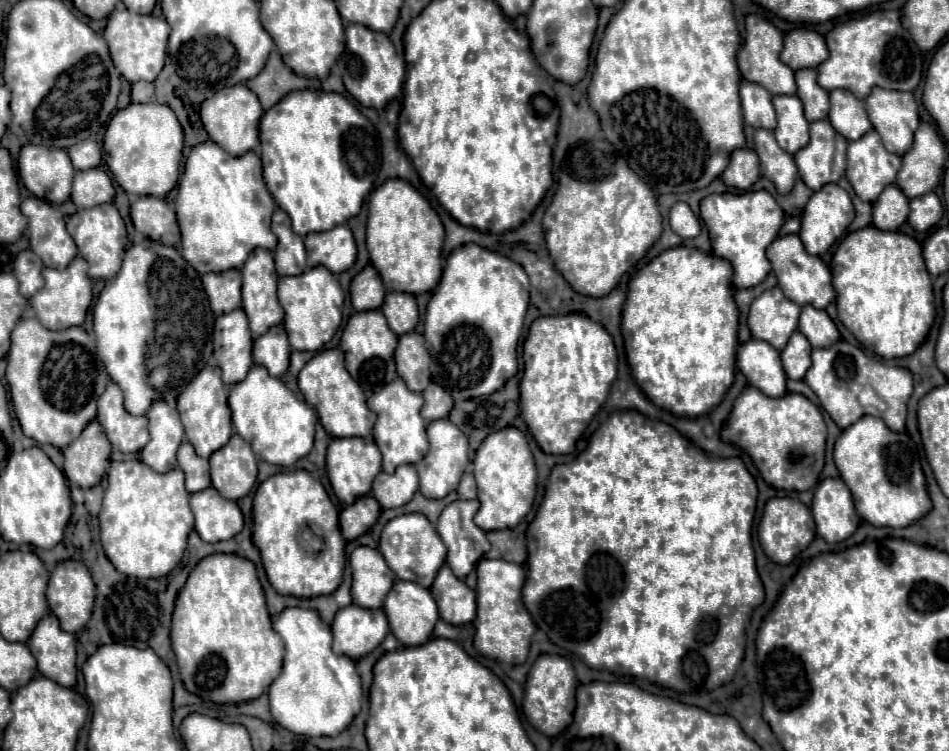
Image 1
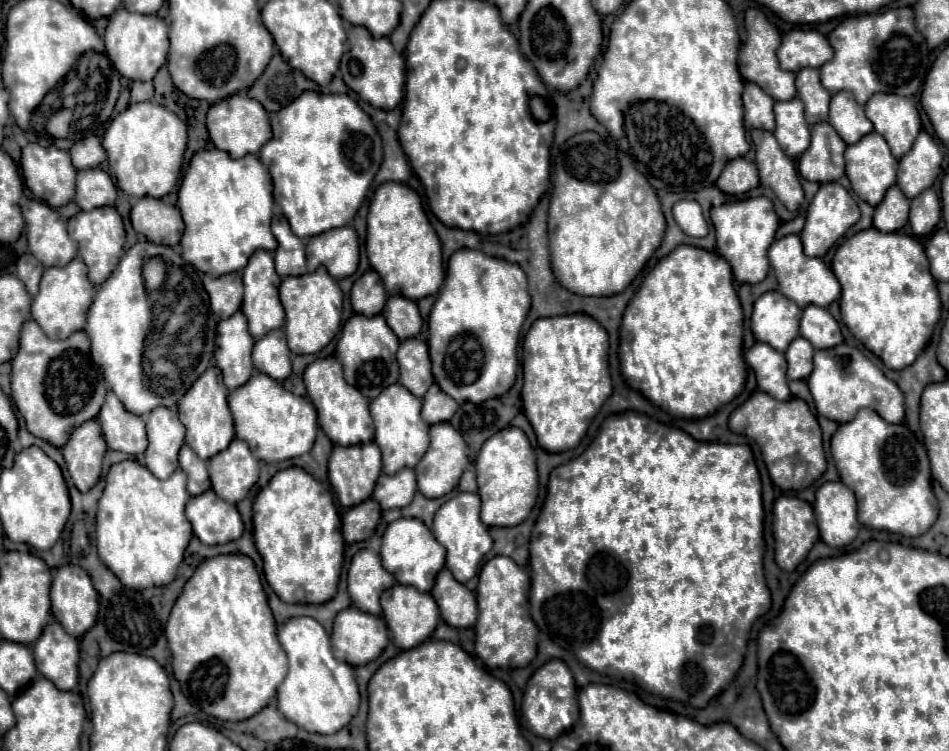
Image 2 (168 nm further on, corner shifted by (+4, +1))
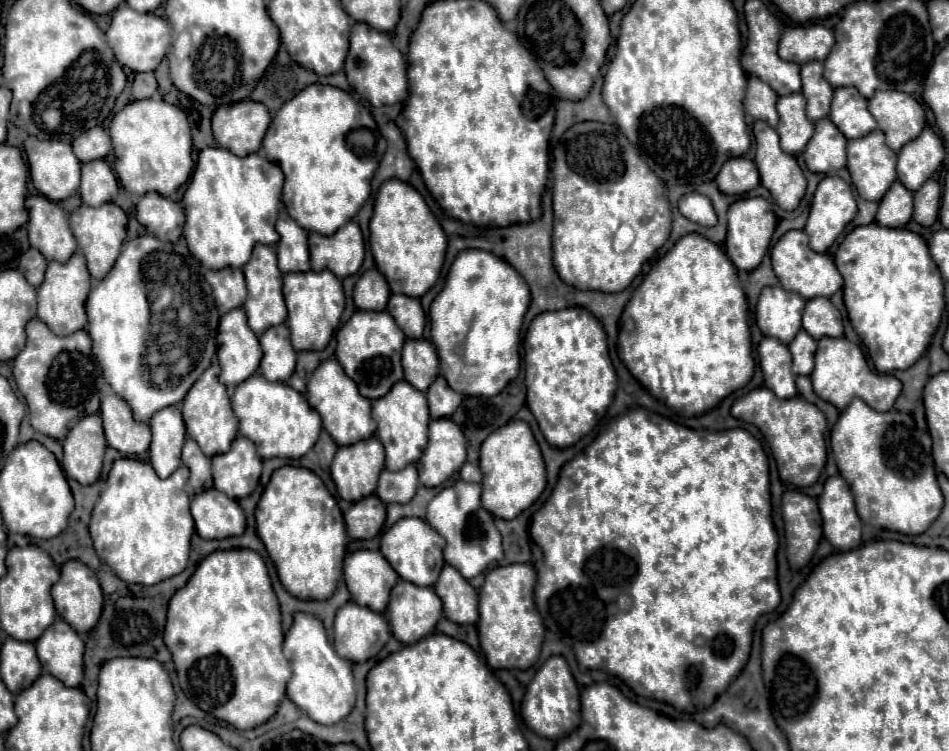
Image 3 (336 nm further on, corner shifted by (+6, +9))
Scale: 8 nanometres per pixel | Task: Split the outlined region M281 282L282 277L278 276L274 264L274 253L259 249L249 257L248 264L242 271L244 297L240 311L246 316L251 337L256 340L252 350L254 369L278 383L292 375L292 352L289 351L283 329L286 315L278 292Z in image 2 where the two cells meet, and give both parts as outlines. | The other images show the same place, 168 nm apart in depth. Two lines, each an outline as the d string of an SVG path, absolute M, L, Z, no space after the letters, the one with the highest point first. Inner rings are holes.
M259 249L249 257L248 264L242 271L244 297L240 311L246 316L249 333L254 340L260 340L269 331L284 327L286 315L278 292L281 282L282 277L278 276L274 264L274 253Z
M275 329L256 340L252 350L254 369L282 383L292 375L292 352L284 329Z

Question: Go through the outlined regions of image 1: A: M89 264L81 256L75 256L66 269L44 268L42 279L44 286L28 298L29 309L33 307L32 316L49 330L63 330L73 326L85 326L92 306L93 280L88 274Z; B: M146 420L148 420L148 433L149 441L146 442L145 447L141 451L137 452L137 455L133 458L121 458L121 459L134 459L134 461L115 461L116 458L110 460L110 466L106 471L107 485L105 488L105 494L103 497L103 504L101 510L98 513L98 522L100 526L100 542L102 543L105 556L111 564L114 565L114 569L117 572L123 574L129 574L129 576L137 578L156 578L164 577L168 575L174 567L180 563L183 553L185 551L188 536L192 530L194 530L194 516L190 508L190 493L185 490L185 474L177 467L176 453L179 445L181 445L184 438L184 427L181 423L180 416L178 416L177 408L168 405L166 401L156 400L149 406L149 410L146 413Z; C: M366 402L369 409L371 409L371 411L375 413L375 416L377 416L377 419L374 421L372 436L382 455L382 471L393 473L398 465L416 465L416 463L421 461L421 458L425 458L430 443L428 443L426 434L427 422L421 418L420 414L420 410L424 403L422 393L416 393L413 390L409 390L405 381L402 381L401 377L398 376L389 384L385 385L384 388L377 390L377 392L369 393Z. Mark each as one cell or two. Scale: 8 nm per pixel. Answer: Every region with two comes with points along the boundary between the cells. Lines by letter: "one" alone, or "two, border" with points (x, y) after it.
A: one
B: two, border (136, 455), (157, 472), (167, 472), (171, 468), (176, 467)
C: one

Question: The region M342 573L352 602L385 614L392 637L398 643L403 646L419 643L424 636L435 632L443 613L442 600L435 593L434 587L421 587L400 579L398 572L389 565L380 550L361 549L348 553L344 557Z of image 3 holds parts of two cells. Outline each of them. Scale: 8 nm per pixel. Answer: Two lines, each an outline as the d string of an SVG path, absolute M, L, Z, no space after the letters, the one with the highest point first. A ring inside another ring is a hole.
M361 549L348 553L344 557L342 573L352 602L370 608L373 612L386 613L391 589L398 584L400 577L380 550Z
M400 579L391 589L385 617L390 624L392 637L403 646L419 643L424 636L434 633L436 624L442 616L442 600L435 593L434 587L421 587Z

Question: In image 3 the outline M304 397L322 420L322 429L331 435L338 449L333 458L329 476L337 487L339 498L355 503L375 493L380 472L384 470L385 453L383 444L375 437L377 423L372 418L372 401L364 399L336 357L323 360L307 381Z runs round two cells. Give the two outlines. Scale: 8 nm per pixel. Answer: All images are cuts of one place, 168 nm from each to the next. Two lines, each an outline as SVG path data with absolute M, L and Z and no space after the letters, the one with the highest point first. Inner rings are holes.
M336 357L323 360L307 381L304 397L322 420L322 429L331 435L337 446L351 445L376 435L377 423L372 418L372 401L364 399Z
M375 436L366 440L361 440L356 444L338 446L337 453L333 458L329 476L332 477L334 485L337 487L339 498L355 503L375 493L380 472L384 470L385 453L383 444Z

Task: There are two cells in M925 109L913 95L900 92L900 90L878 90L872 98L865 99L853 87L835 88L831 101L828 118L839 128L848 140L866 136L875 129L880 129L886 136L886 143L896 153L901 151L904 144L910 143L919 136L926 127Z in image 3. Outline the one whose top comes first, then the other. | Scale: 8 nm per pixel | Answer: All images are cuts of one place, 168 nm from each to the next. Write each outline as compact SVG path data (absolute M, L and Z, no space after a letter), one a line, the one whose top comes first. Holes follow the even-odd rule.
M853 87L834 89L828 118L848 140L861 138L878 129L875 117L869 113L868 99Z
M878 90L868 99L869 113L875 117L886 143L896 153L926 127L925 109L913 95L900 90Z

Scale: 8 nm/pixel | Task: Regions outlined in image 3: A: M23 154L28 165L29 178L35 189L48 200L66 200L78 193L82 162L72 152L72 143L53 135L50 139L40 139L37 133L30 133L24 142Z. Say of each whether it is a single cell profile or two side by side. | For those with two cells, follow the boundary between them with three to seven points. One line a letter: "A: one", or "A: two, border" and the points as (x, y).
A: one

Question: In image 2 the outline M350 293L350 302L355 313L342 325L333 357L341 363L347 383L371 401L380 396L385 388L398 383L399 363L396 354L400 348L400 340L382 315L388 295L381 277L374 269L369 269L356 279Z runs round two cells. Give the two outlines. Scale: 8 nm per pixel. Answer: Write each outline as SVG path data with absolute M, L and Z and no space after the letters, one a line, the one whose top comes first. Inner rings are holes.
M369 269L356 279L350 293L350 302L356 314L368 317L382 315L388 295L374 269Z
M354 313L342 325L337 338L336 353L333 357L341 363L347 383L357 388L365 399L374 400L385 391L385 388L398 383L399 363L397 363L396 354L400 348L400 340L383 315L368 317Z

